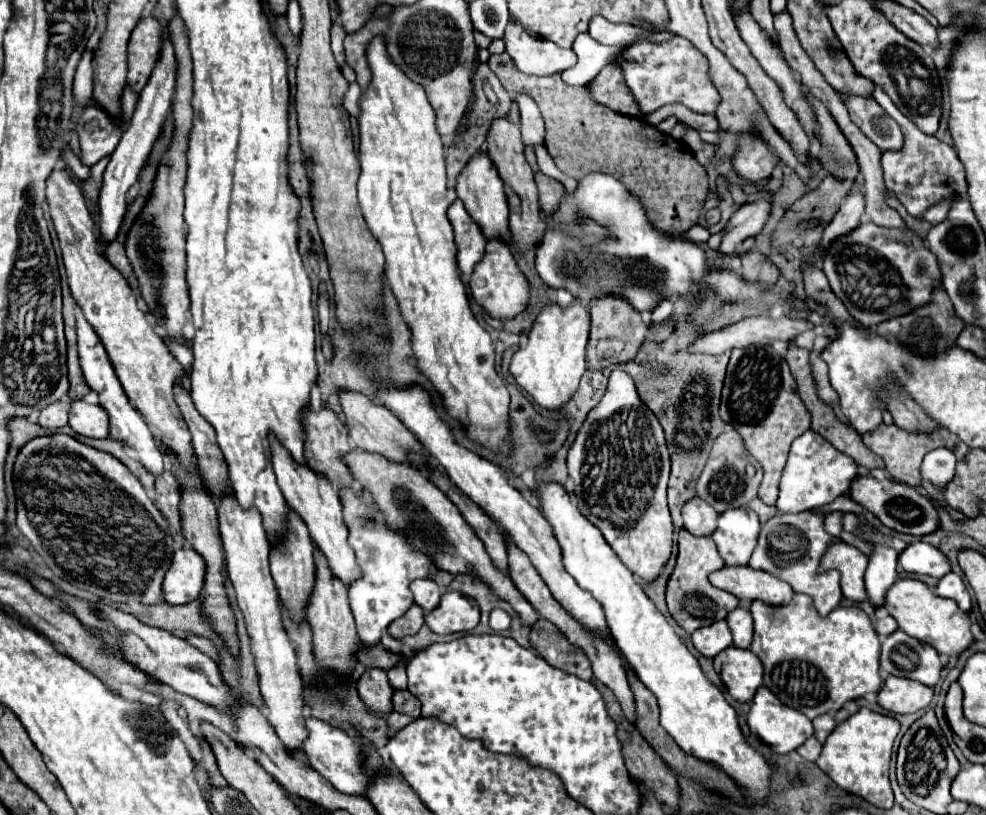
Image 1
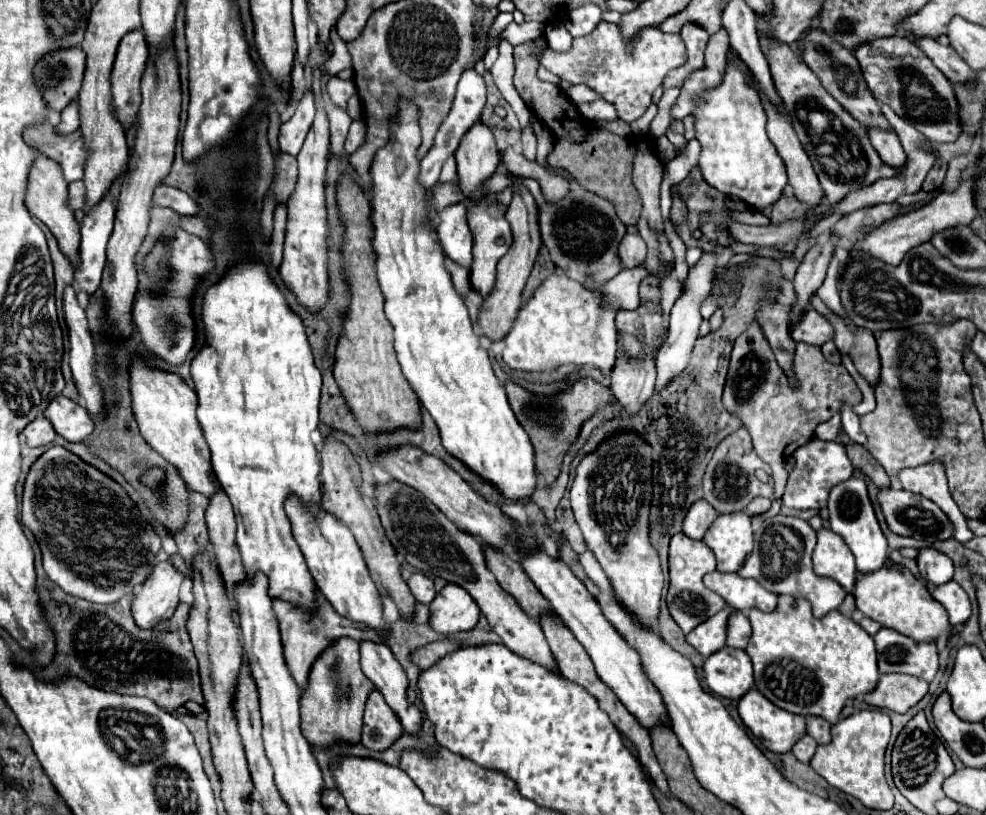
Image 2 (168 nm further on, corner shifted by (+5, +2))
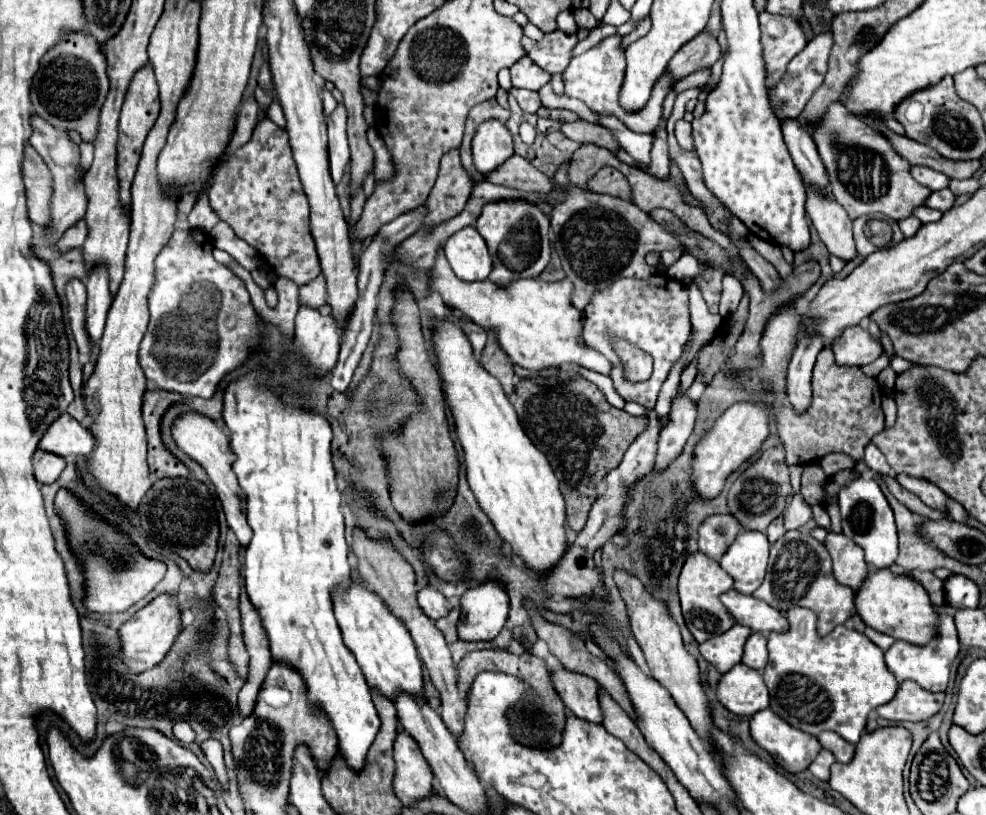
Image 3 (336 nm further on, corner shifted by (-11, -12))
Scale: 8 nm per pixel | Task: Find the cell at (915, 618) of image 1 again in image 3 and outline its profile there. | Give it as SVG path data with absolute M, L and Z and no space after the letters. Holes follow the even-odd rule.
M882 568L880 572L870 570L864 578L864 584L856 590L854 596L856 612L862 622L882 634L888 634L896 640L906 640L912 644L926 644L936 636L938 616L932 608L928 592L920 582L906 574L894 574L890 568Z

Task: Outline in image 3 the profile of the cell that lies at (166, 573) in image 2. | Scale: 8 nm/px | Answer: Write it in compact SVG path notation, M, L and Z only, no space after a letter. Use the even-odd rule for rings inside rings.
M162 594L156 600L152 600L148 606L138 610L126 624L120 626L118 636L120 636L120 660L128 664L130 672L146 672L148 668L154 668L164 660L168 650L172 648L178 632L180 632L180 610L174 604L174 596Z

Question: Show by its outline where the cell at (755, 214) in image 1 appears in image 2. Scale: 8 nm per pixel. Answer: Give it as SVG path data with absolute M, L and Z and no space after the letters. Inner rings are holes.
M704 252L702 254L702 258L696 262L696 266L690 268L688 278L684 280L684 290L678 296L678 300L674 302L674 308L670 312L670 334L668 334L668 340L664 342L664 346L660 348L658 356L656 356L656 372L658 372L656 390L660 390L666 382L670 382L674 376L678 376L688 366L690 352L692 352L692 346L694 346L694 342L698 338L698 330L700 330L700 324L702 324L700 306L708 298L710 288L712 288L716 256L718 256L716 252Z

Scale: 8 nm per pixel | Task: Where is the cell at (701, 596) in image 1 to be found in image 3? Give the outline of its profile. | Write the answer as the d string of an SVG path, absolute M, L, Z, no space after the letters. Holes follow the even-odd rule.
M694 552L684 562L684 568L678 580L678 594L680 594L680 604L682 604L686 626L698 642L704 642L712 636L720 636L734 626L730 612L720 602L720 594L724 594L730 588L732 588L732 578L722 570L722 566L716 560L704 556L702 552Z

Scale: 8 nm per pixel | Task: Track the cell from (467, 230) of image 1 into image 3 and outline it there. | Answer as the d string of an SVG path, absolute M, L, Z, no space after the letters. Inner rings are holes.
M462 228L460 232L454 232L444 242L444 254L460 280L484 280L492 270L486 242L476 228Z

